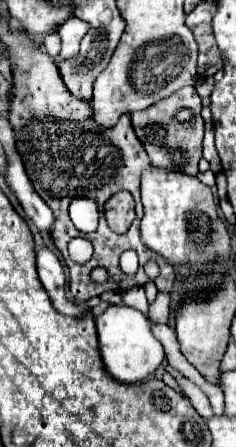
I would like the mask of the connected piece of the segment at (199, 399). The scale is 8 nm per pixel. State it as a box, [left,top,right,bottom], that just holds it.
[164,365,214,419]

